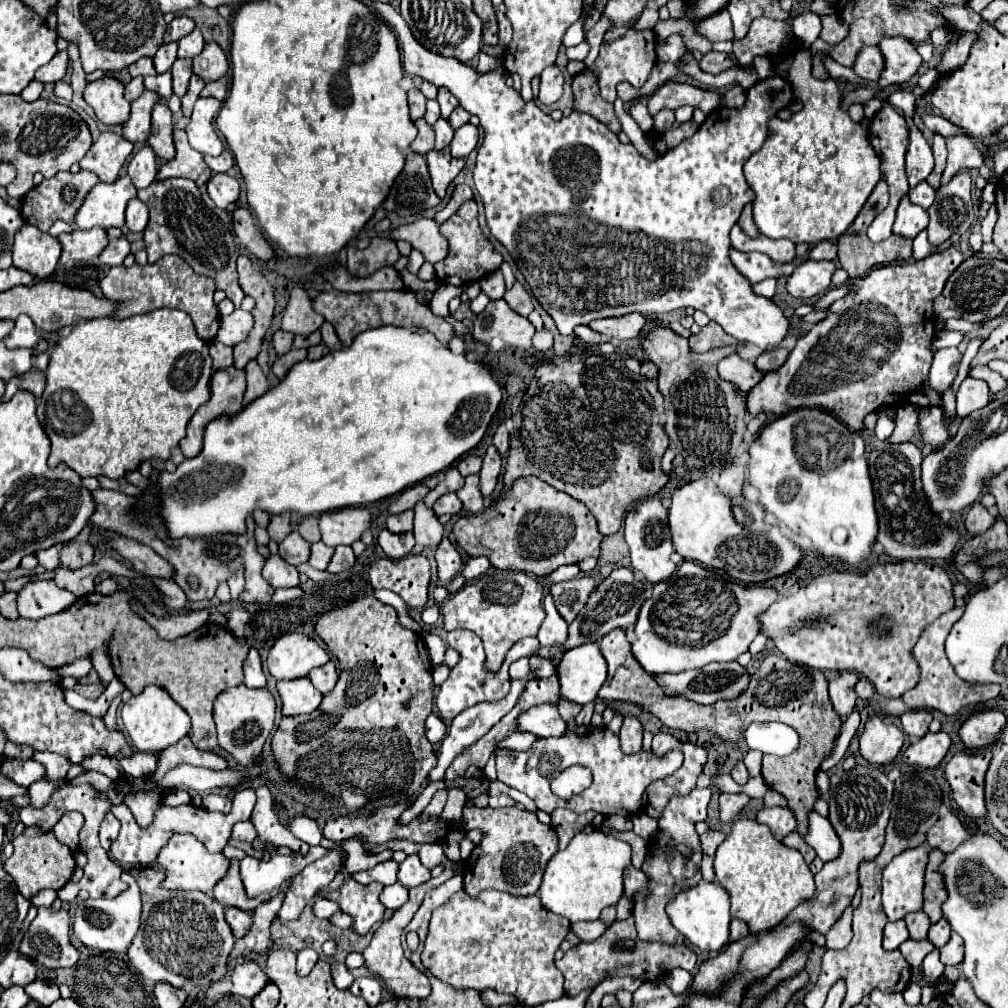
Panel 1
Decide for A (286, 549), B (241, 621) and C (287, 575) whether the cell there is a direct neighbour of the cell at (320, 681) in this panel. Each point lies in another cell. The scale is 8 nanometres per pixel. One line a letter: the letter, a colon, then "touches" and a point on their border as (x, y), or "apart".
A: apart
B: apart
C: apart

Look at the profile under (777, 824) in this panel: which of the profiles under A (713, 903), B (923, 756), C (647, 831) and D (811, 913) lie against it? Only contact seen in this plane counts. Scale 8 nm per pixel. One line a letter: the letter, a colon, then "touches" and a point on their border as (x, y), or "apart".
A: apart
B: apart
C: apart
D: apart

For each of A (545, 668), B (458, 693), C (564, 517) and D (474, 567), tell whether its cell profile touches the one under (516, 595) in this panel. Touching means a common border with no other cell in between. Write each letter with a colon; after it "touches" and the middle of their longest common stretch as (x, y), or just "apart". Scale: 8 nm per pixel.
A: apart
B: touches (484, 650)
C: touches (515, 570)
D: touches (480, 576)

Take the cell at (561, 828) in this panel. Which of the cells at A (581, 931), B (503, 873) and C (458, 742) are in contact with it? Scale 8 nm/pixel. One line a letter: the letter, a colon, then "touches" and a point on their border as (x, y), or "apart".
A: apart
B: touches (556, 835)
C: apart

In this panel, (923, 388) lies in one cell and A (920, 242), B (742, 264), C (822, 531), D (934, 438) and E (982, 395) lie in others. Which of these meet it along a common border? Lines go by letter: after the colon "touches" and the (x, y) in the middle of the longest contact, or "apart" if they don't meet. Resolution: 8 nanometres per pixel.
A: touches (931, 252)
B: apart
C: touches (824, 411)
D: touches (930, 405)
E: apart

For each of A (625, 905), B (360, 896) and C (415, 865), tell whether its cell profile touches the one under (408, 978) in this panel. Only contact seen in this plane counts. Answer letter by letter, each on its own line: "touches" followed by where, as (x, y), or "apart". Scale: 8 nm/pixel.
A: apart
B: touches (375, 925)
C: touches (420, 884)

